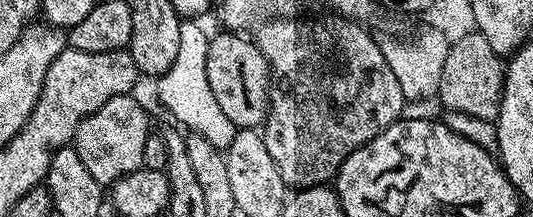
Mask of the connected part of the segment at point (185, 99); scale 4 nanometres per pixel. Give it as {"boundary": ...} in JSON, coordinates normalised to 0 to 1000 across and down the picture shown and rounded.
{"boundary":[[[343,97],[338,115],[338,226],[330,244],[330,281],[323,281],[323,318],[315,318],[315,336],[295,350],[293,364],[296,456],[311,493],[334,493],[343,590],[356,585],[349,594],[383,631],[383,650],[390,650],[400,677],[422,687],[435,668],[443,590],[435,558],[428,558],[420,502],[405,484],[405,447],[398,447],[386,295],[394,161],[371,106],[377,101]]]}

